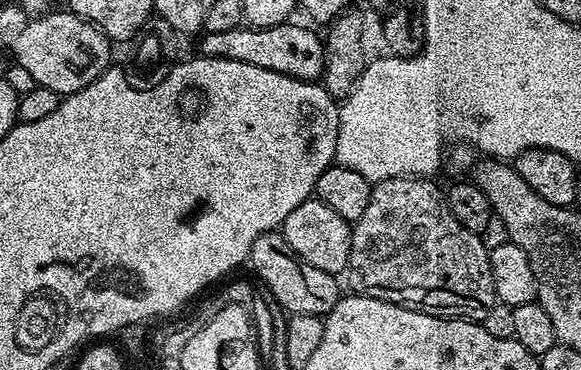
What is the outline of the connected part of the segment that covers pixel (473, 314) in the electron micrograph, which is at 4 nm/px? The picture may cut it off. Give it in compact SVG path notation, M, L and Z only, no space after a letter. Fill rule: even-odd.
M409 176L407 178L382 180L373 185L372 191L370 192L370 204L366 204L366 212L362 212L362 216L358 216L358 220L351 223L352 239L350 240L350 260L348 261L346 271L346 279L348 278L347 289L354 294L365 294L371 298L386 300L399 306L419 308L425 312L451 312L457 318L483 320L486 312L490 312L490 308L498 305L496 289L494 288L494 276L490 268L490 260L488 259L488 249L483 246L479 234L462 228L462 224L458 224L458 220L454 220L454 216L448 207L448 199L445 191L443 189L439 190L432 182L435 181L429 180L428 178L413 178Z

